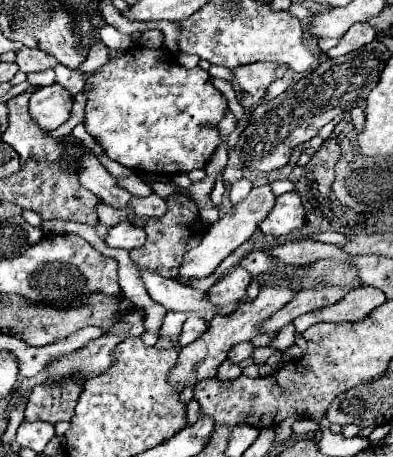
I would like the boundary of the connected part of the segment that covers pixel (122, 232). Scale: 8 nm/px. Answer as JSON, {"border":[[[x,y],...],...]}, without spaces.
{"border":[[[119,222],[117,226],[113,226],[109,230],[105,242],[111,248],[133,250],[133,248],[143,246],[143,242],[145,242],[145,230],[137,228],[137,226],[129,226],[129,222]]]}

